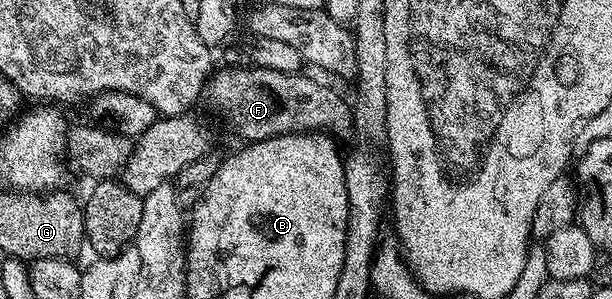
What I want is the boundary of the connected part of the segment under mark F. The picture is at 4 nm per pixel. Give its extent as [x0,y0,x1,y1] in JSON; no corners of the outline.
[204,65,353,141]

